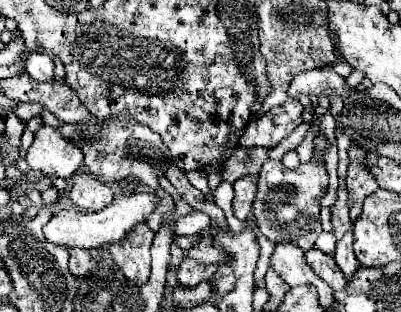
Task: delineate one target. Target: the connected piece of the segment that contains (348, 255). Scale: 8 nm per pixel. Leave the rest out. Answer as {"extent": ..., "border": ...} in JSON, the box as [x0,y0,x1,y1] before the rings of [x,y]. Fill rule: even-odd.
{"extent":[334,230,360,276],"border":[[[348,230],[338,242],[336,242],[336,250],[334,250],[334,260],[338,264],[338,268],[344,272],[344,276],[352,276],[356,268],[360,268],[354,250],[352,250],[352,232]]]}

